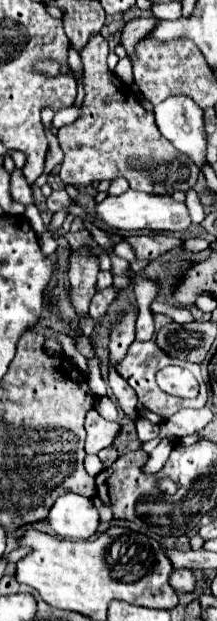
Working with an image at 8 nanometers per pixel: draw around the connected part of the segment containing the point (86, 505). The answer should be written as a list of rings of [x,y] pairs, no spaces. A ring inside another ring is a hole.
[[[66,493],[56,499],[52,509],[48,511],[48,525],[62,539],[88,539],[98,529],[98,511],[92,499]]]

